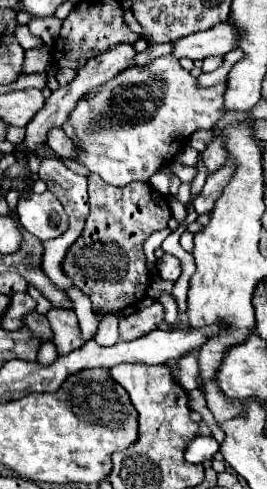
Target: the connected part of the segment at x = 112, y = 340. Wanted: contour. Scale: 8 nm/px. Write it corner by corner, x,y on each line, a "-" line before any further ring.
107,316
99,322
99,328
97,328
97,334
93,338
97,344
101,346
111,346
111,344
117,344
119,342
119,336
117,336
117,316

